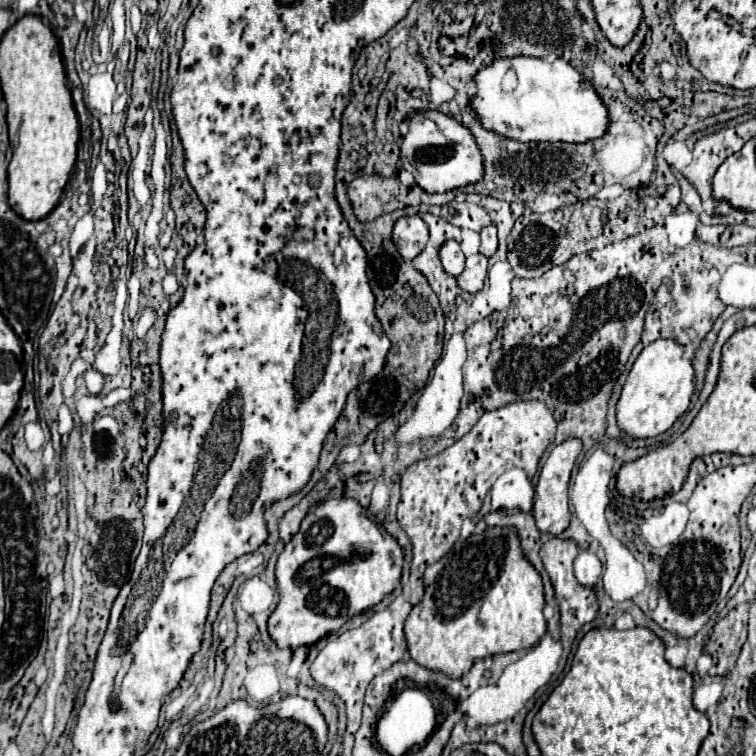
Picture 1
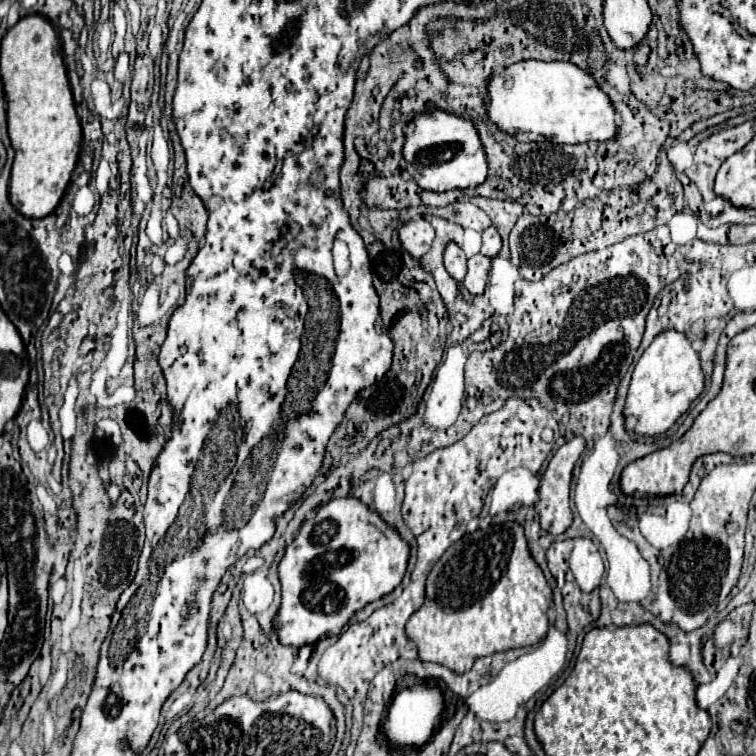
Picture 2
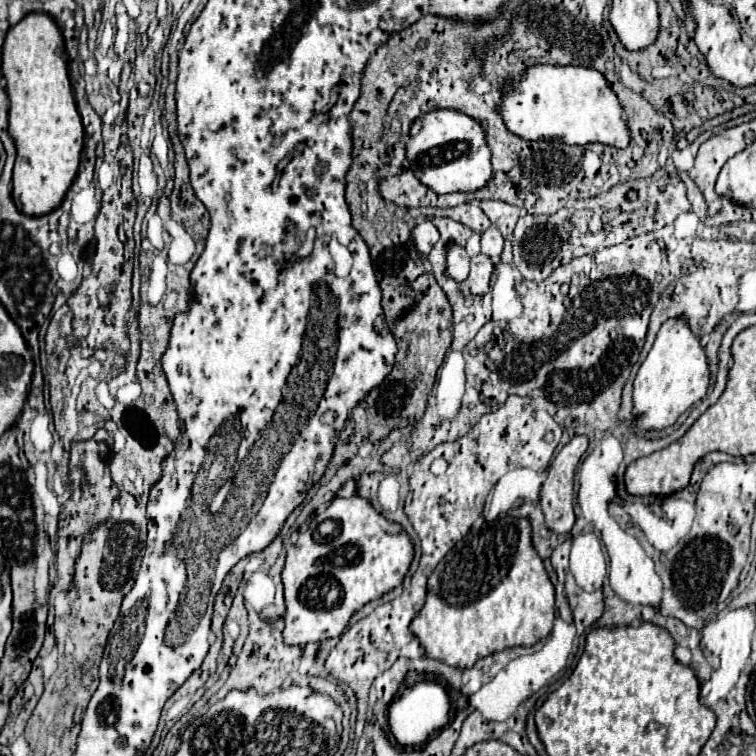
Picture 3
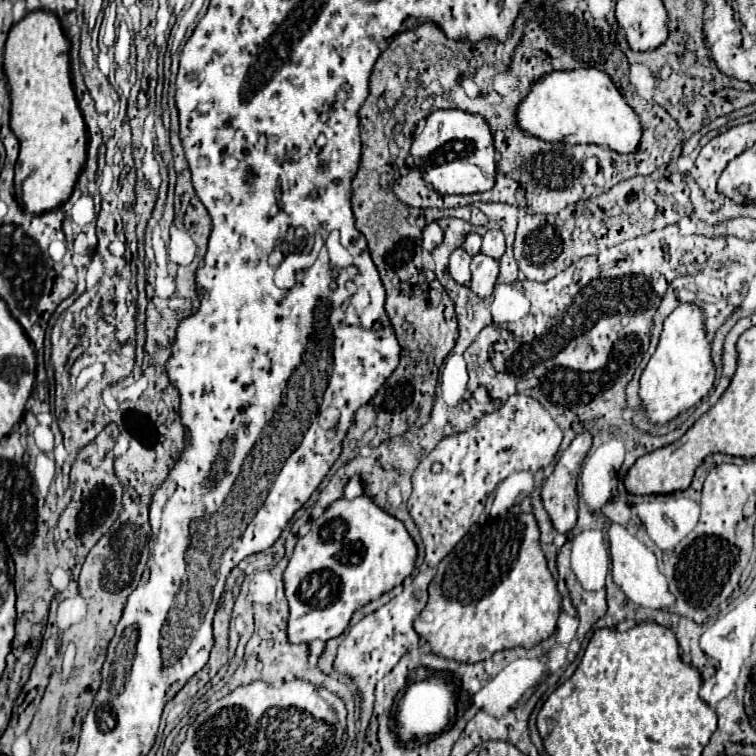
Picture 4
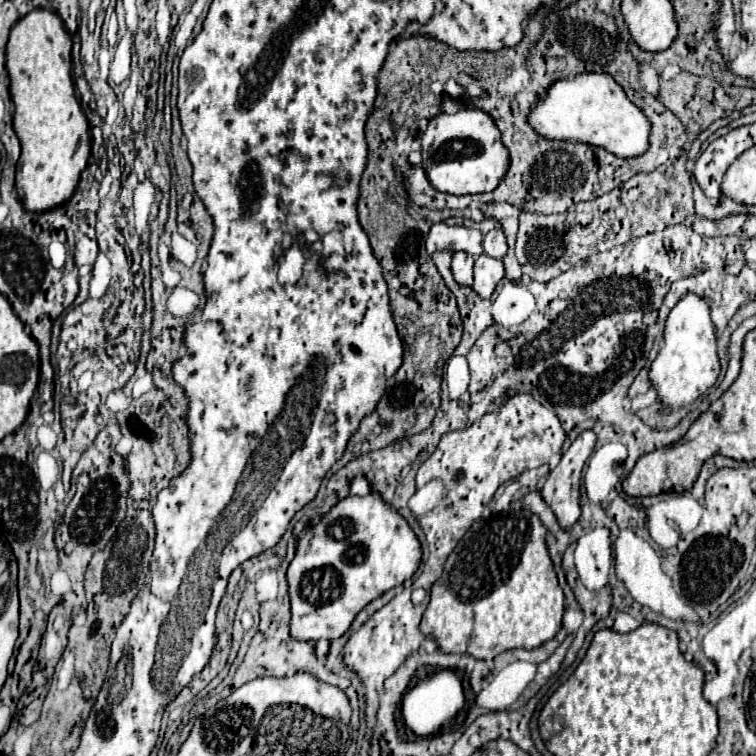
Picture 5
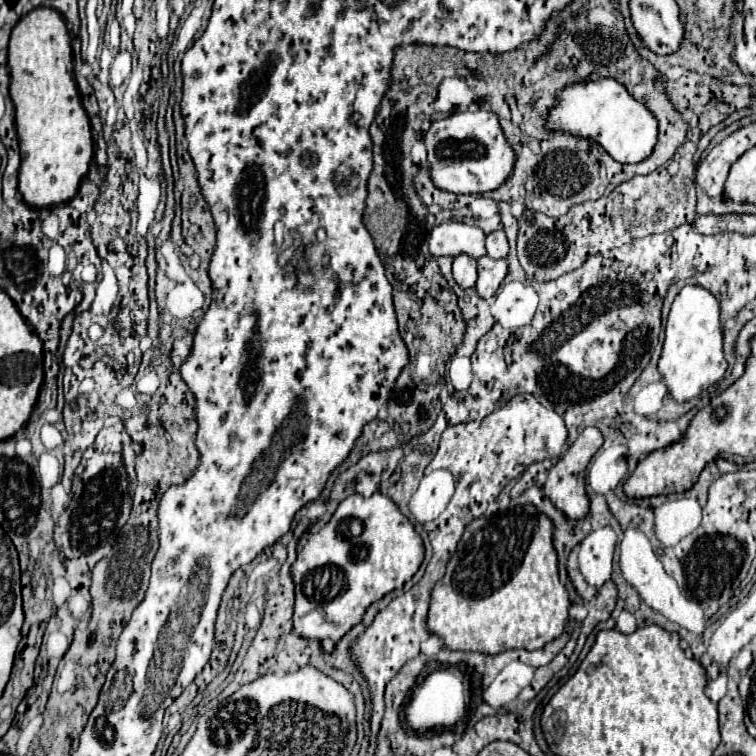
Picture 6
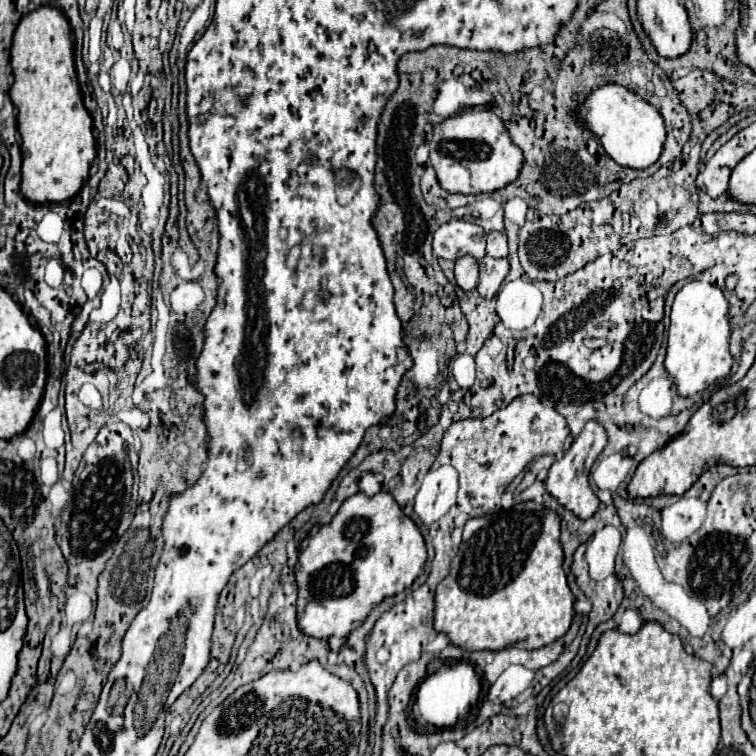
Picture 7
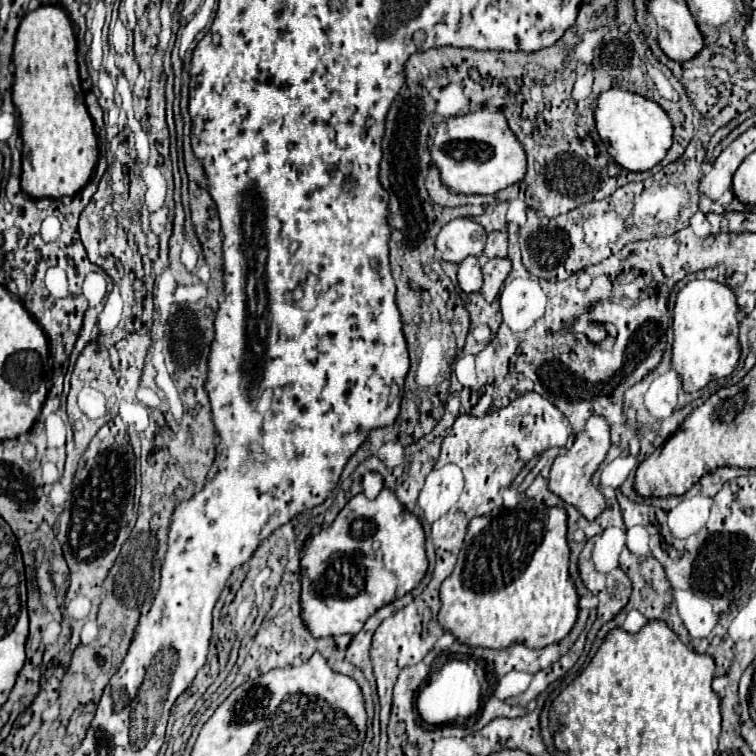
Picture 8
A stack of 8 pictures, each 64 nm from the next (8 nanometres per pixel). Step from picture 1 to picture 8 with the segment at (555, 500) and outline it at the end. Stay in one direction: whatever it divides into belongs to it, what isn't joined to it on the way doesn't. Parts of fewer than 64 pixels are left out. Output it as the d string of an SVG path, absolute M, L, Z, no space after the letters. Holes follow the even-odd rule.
M592 416L584 430L576 434L576 440L570 450L564 450L552 464L550 476L548 476L548 488L562 498L566 504L572 504L586 520L594 520L604 510L604 496L600 490L592 484L592 474L606 458L606 452L610 448L610 426L602 416Z

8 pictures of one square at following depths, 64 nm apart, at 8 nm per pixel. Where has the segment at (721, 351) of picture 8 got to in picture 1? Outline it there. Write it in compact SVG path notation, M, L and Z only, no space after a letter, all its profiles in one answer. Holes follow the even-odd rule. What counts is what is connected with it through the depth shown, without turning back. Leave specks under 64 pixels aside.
M656 340L636 358L618 398L616 422L622 434L630 438L654 438L664 434L690 406L694 392L694 368L682 358L684 348L674 340Z

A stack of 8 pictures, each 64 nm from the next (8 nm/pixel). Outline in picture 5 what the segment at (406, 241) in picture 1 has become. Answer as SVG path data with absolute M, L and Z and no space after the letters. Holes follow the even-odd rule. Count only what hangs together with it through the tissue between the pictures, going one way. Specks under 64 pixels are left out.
M444 222L432 224L428 236L426 236L426 250L428 254L436 250L452 248L452 252L468 252L472 256L482 254L482 232L474 228L464 226L448 226Z

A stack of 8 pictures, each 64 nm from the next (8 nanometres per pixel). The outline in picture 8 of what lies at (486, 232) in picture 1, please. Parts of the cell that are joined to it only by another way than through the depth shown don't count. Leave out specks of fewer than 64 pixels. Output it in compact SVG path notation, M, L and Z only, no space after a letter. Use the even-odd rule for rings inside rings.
M490 232L484 248L486 258L506 258L508 254L508 234L506 232Z

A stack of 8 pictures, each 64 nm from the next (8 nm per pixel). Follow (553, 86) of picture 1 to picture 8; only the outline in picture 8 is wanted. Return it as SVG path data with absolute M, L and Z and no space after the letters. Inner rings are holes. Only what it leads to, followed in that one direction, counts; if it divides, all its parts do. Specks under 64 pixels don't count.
M610 88L598 94L594 122L612 160L632 172L652 170L672 146L672 124L668 114L654 100L642 98L624 88Z

